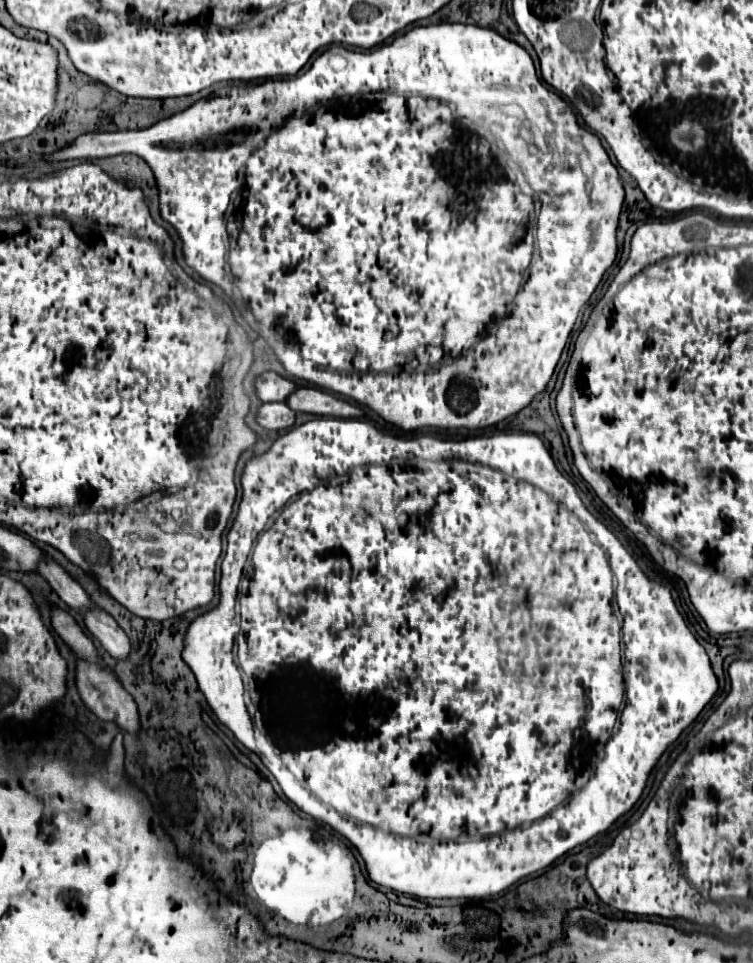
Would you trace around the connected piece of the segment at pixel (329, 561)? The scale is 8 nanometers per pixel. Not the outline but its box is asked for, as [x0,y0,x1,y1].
[182,417,718,900]

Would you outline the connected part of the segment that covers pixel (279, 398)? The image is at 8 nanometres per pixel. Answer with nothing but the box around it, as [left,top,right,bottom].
[256,372,296,402]

